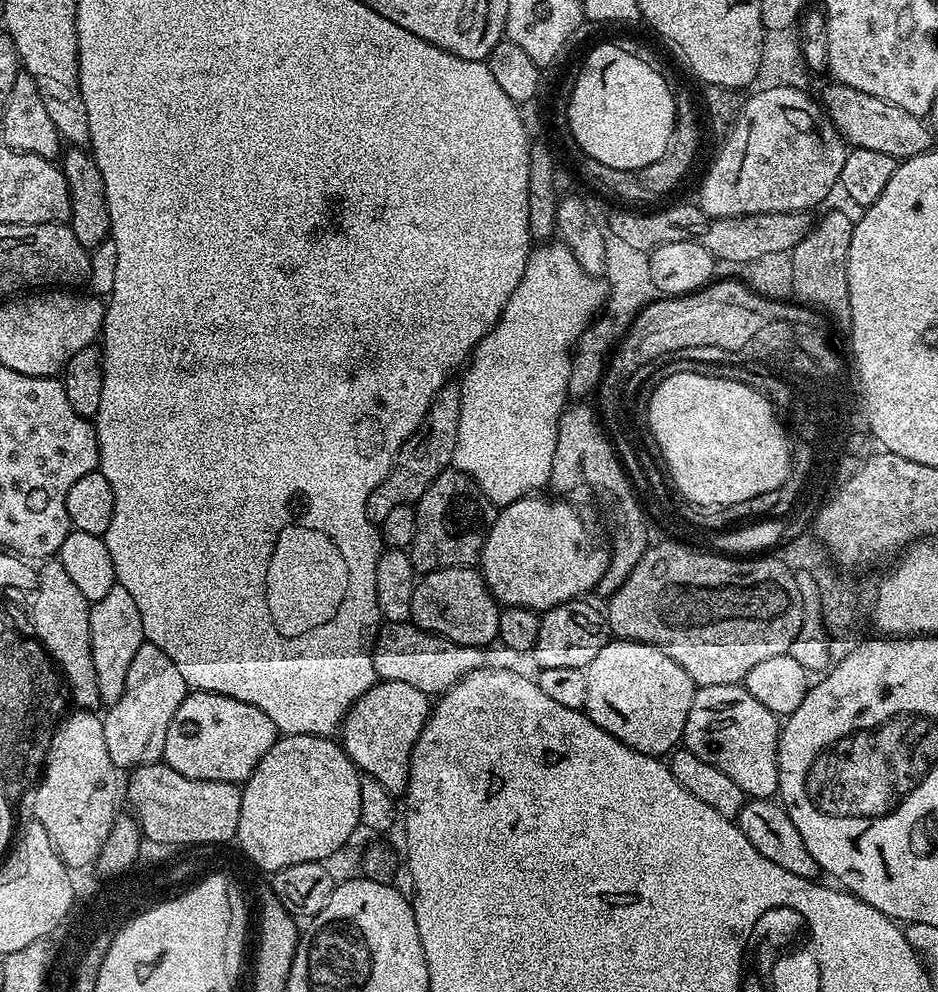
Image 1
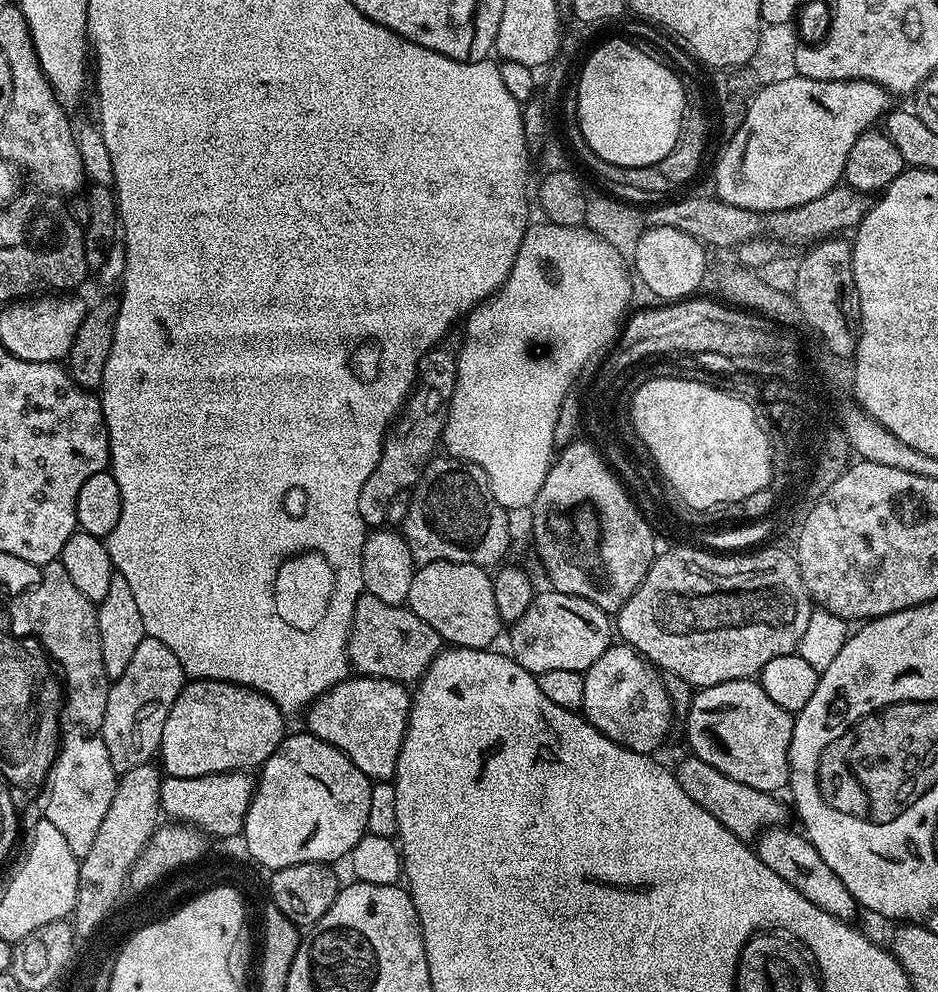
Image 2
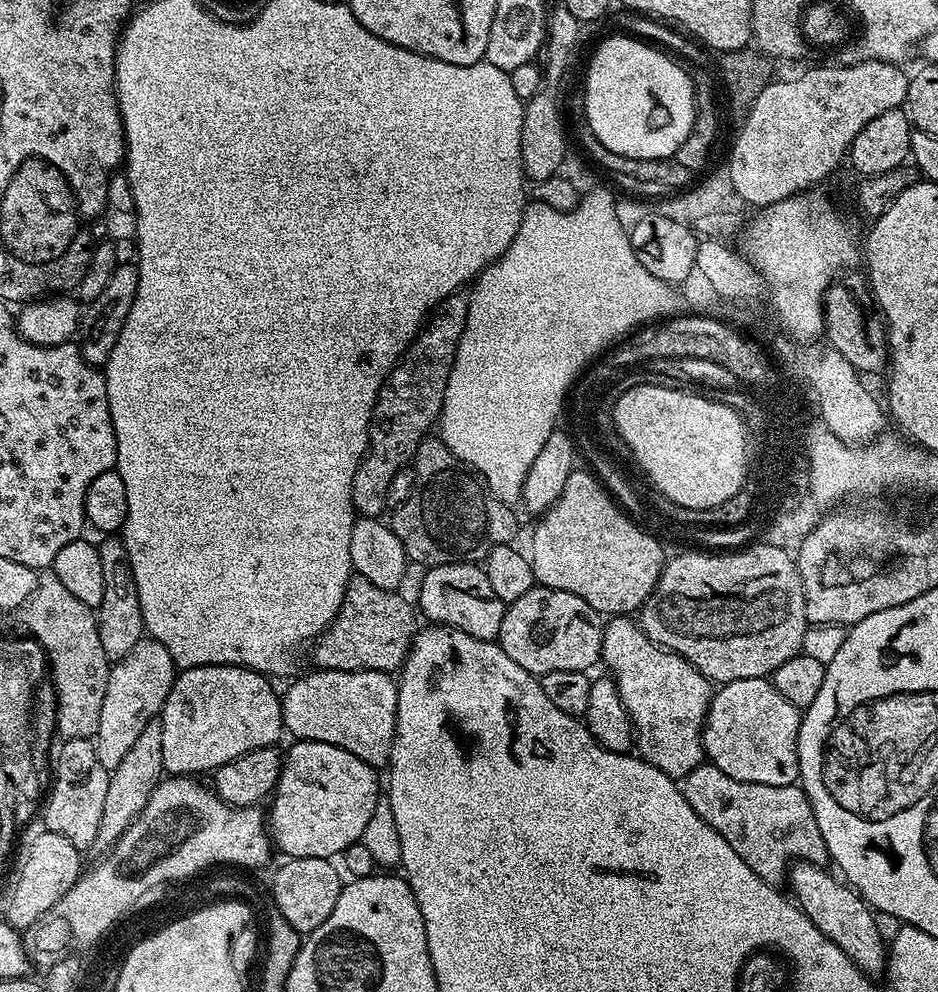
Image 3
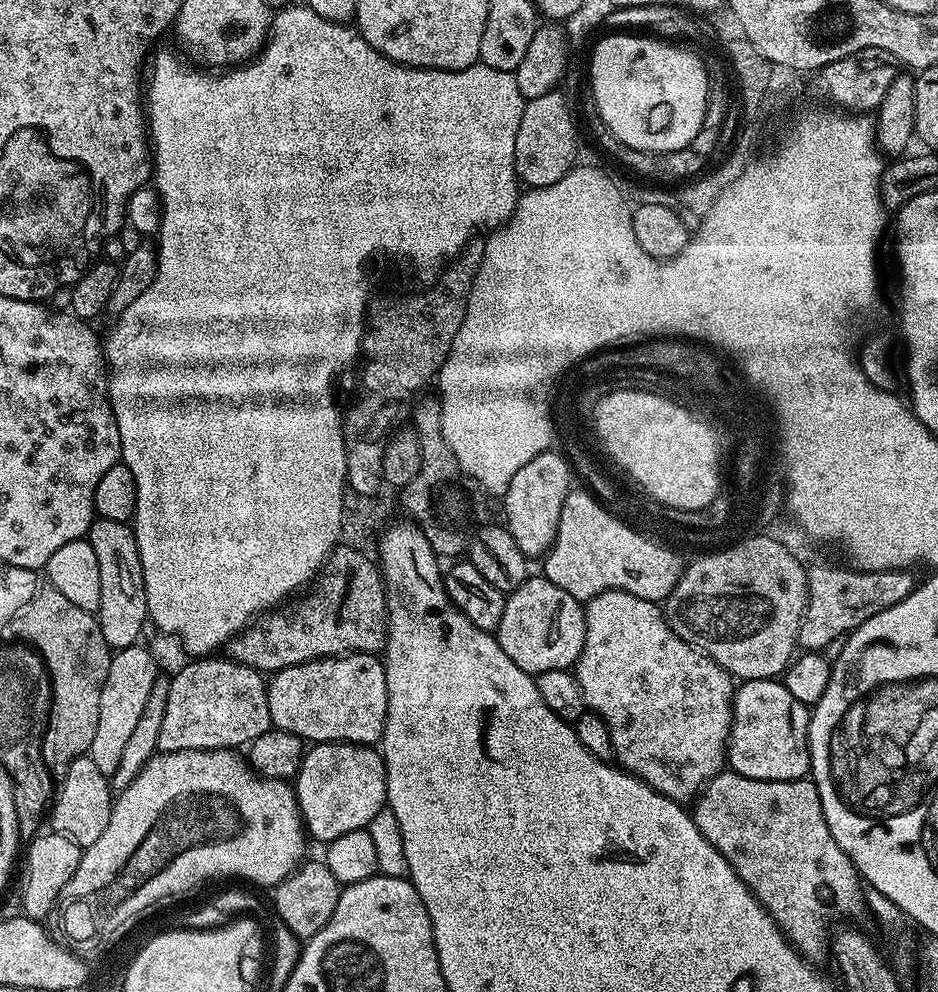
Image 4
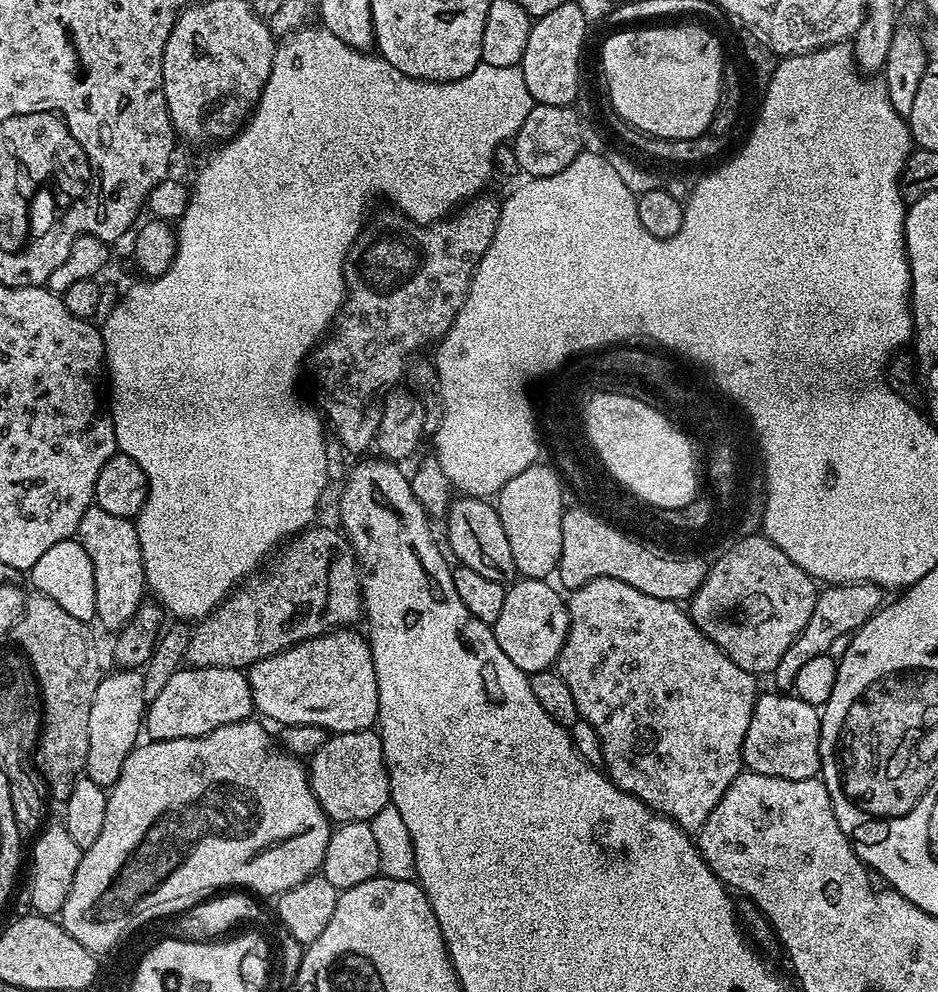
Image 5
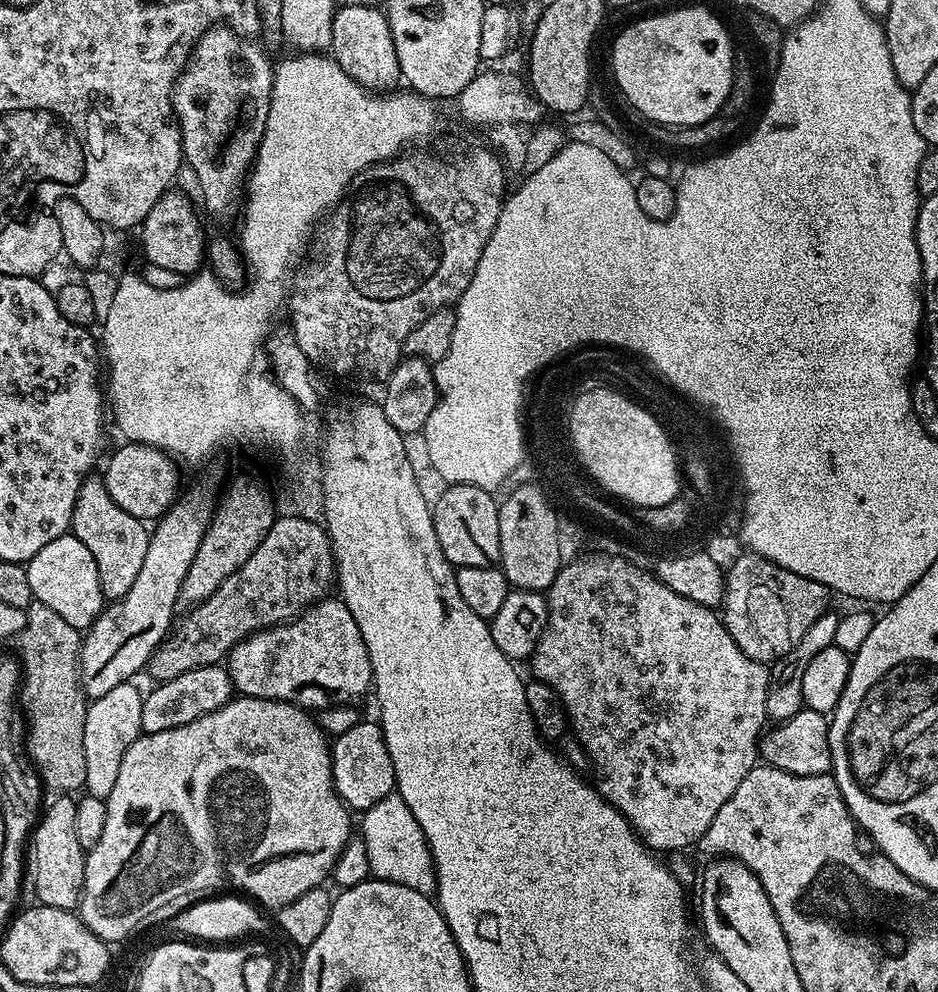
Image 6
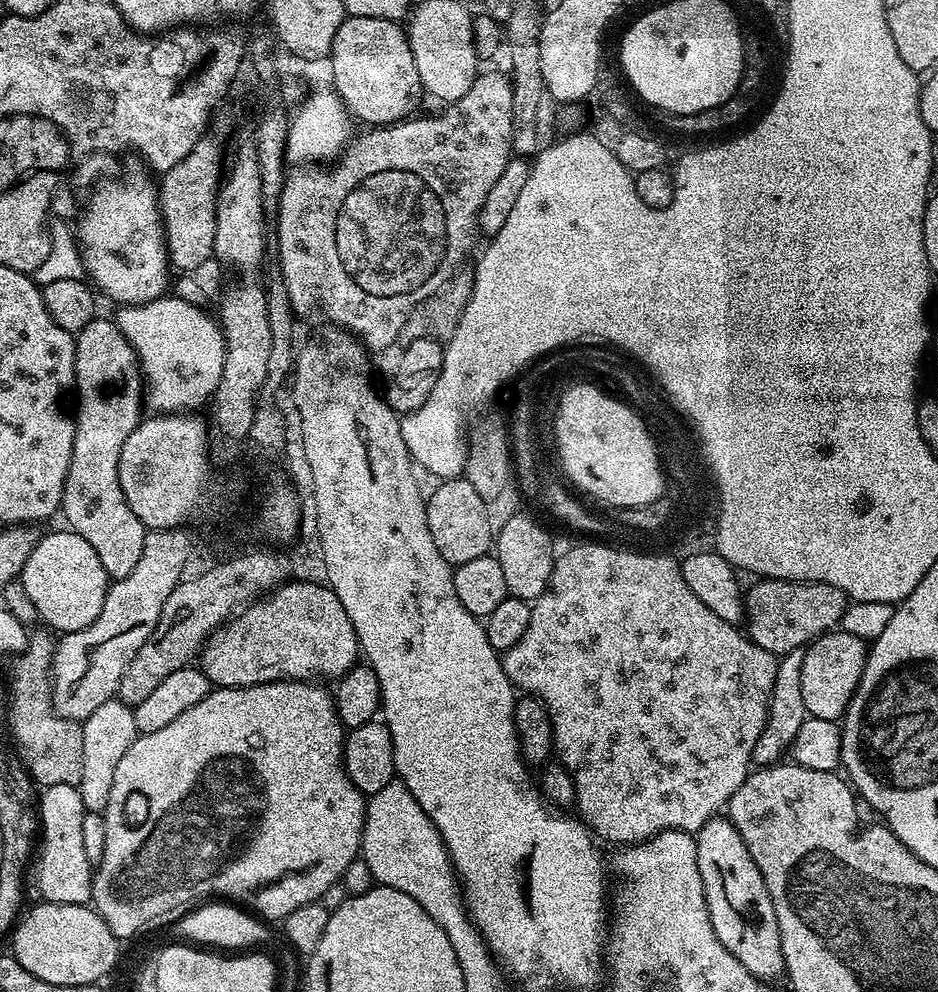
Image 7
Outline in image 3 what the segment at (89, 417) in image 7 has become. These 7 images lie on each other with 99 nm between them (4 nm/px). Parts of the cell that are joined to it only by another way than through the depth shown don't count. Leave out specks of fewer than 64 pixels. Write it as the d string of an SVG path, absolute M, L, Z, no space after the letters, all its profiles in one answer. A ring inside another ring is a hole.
M104 538L98 547L102 558L102 582L104 583L104 601L98 609L98 623L102 650L106 650L109 661L121 660L145 635L142 606L138 602L138 586L134 582L134 574L130 566L130 558L126 554L123 539Z

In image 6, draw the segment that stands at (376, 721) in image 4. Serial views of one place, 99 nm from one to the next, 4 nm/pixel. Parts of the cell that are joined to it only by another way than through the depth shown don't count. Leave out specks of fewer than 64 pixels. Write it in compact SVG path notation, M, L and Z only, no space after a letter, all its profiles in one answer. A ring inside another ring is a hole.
M339 598L315 601L295 620L286 624L273 624L262 632L239 640L226 657L226 667L232 687L239 695L263 700L284 700L287 704L297 704L305 710L333 708L335 704L356 702L352 700L362 699L367 692L369 695L373 687L370 654L366 650L366 642L362 642L362 630L358 630L354 614L350 614Z

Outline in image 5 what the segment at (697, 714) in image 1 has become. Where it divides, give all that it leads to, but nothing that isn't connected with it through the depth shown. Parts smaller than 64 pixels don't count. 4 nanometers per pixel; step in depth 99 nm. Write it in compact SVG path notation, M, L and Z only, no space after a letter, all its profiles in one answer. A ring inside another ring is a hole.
M771 690L757 695L750 730L742 746L744 768L774 778L813 778L820 770L820 712L817 705L802 702L794 694Z

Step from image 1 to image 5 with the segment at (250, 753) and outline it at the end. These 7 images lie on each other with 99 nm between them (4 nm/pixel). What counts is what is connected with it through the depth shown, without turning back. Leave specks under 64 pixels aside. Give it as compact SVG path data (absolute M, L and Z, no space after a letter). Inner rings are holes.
M181 666L158 696L147 701L142 728L149 741L198 738L218 726L247 720L253 712L250 682L241 669Z

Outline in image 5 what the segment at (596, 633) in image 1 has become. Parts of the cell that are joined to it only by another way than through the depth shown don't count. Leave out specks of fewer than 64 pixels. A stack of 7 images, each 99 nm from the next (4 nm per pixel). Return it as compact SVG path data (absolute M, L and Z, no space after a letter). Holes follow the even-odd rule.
M517 579L505 591L498 622L490 626L492 639L502 646L502 654L525 674L549 671L568 637L568 605L565 597L560 597L561 589L551 588L548 583L547 579Z

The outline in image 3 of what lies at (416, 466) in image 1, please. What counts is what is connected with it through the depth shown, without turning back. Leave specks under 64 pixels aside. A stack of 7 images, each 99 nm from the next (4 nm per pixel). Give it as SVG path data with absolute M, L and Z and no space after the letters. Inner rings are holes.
M464 294L447 296L428 317L402 359L396 361L395 368L389 371L388 381L380 389L372 411L372 424L368 427L368 455L352 479L352 506L360 516L384 516L390 480L415 461L418 446L439 421L446 382L466 326L468 301L469 297Z

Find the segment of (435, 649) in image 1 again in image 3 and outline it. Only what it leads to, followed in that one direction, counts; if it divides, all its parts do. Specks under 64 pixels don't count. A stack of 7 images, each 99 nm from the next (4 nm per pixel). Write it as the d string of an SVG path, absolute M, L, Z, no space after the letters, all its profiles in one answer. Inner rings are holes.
M353 575L344 589L339 614L311 645L312 660L316 663L313 665L320 670L374 670L389 674L403 668L412 642L416 639L418 623L414 608L412 613L411 606L400 595L399 591L383 589L365 577Z

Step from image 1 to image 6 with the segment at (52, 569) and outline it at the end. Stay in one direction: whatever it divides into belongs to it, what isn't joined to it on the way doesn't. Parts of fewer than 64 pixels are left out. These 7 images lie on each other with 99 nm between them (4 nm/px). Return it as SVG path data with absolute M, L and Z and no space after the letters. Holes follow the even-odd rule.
M33 602L26 611L26 626L18 637L18 660L22 665L18 704L26 725L26 756L45 789L53 788L56 794L76 794L86 782L82 738L86 738L86 710L90 703L80 682L82 632L45 604Z

